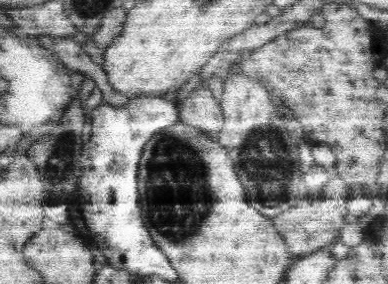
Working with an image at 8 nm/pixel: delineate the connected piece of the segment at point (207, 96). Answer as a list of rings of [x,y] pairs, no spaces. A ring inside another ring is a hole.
[[[208,88],[190,92],[190,96],[177,104],[178,121],[199,129],[208,139],[217,141],[223,128],[223,113]]]

